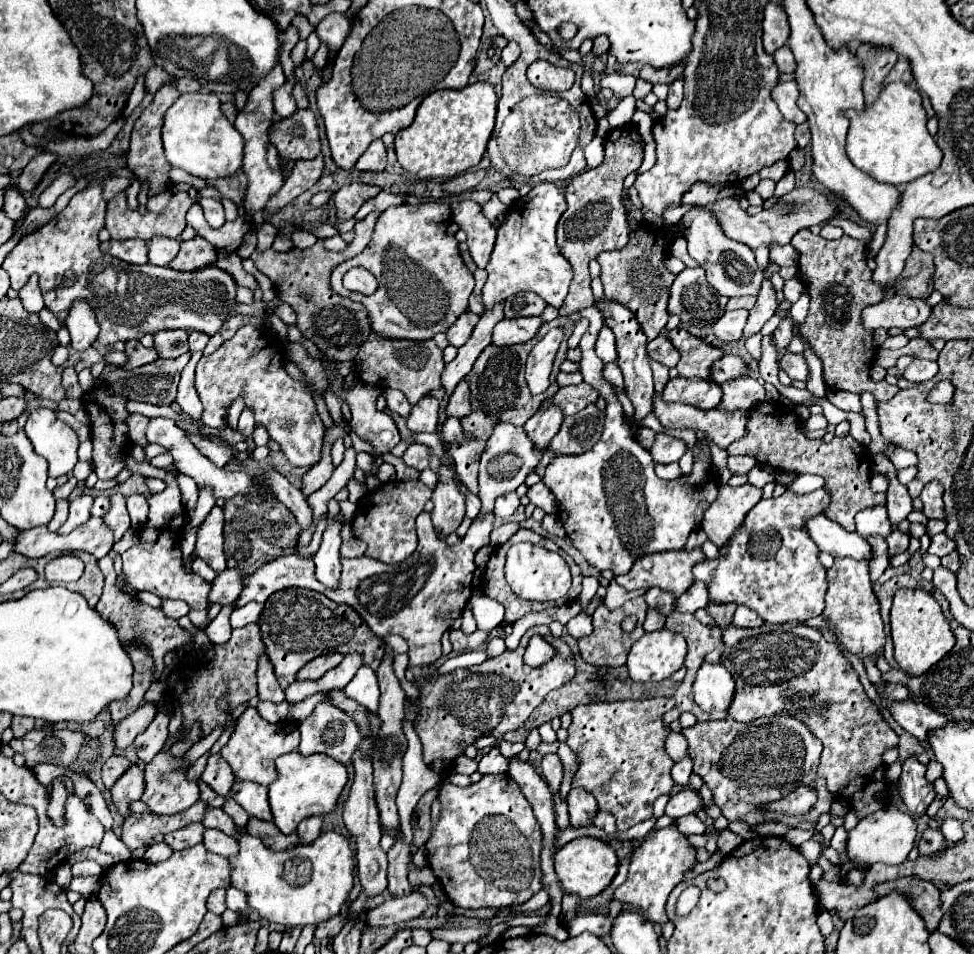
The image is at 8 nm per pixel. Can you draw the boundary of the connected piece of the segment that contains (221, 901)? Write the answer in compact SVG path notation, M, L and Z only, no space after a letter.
M216 889L210 893L208 901L206 901L208 911L212 911L214 915L222 915L226 911L226 889Z

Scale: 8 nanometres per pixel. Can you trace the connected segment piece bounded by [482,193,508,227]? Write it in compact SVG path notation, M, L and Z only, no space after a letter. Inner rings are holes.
M496 193L492 195L492 199L488 201L488 203L484 203L482 205L482 211L484 211L484 215L498 227L498 225L502 225L504 223L504 217L506 217L506 205L496 197Z

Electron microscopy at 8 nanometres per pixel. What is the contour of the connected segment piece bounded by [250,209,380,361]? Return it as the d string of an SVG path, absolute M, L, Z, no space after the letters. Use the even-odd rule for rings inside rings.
M376 209L376 211L368 213L366 219L358 221L354 227L354 233L356 233L354 243L350 243L344 251L338 251L338 253L326 251L322 245L324 241L318 239L318 243L310 249L292 249L288 253L276 253L274 249L266 249L266 251L256 253L256 249L254 249L254 253L250 255L250 259L254 261L258 271L262 271L266 277L270 277L270 281L276 285L282 299L298 315L298 329L302 331L302 335L306 339L316 341L314 345L320 351L328 353L336 361L354 359L356 353L360 351L360 345L370 335L372 327L368 321L368 313L360 303L346 299L346 297L340 297L332 291L330 273L340 263L356 257L370 243L378 217L380 217L380 211ZM304 295L310 295L310 301L306 301Z

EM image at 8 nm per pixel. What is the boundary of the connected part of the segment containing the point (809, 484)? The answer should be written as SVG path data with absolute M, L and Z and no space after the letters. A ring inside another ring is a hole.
M799 475L796 480L787 488L796 494L806 494L824 486L824 479L817 475Z

